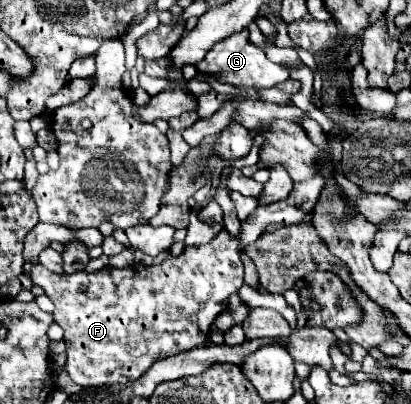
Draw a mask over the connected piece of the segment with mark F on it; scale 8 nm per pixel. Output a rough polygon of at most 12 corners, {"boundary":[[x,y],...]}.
{"boundary":[[326,178],[158,266],[32,282],[66,372],[126,384],[204,344],[244,284],[240,248],[298,224]]}

